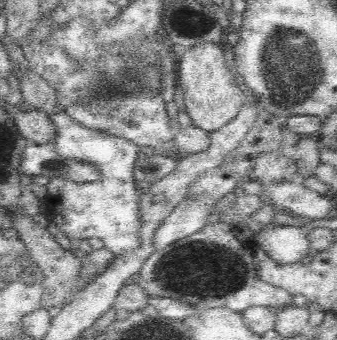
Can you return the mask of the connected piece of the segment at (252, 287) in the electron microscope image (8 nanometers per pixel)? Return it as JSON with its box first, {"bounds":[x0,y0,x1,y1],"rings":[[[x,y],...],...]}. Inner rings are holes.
{"bounds":[137,221,293,313],"rings":[[[222,221],[215,224],[209,223],[192,236],[186,236],[164,248],[157,247],[139,270],[140,278],[137,282],[150,297],[162,296],[182,300],[198,309],[226,307],[231,311],[241,313],[250,306],[282,308],[287,304],[293,304],[293,296],[287,290],[272,286],[259,279],[257,273],[259,262],[254,257],[256,242],[252,238],[242,240],[234,228],[237,227]]]}

